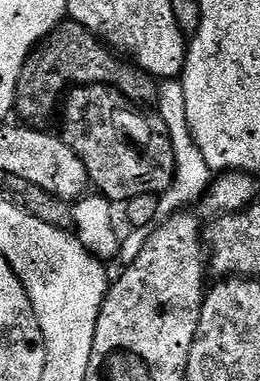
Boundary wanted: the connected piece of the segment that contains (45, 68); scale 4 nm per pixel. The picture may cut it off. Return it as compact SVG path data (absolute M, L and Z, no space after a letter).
M69 19L54 29L44 44L34 49L25 60L17 80L16 116L21 116L18 118L25 123L41 123L37 121L52 113L54 116L66 90L83 85L110 85L127 100L142 107L148 106L148 101L149 104L156 102L158 98L159 85L151 74L122 59L97 34L90 33L79 22Z

